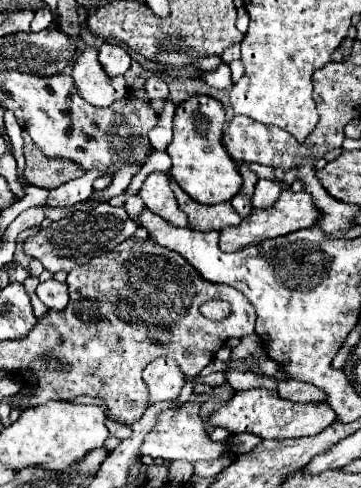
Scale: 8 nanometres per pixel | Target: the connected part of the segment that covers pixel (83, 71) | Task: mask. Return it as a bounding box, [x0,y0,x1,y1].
[71,35,127,108]

